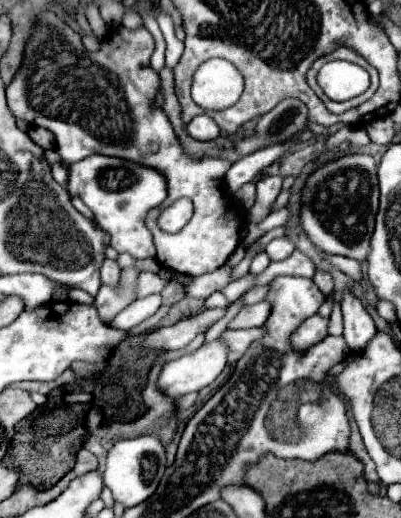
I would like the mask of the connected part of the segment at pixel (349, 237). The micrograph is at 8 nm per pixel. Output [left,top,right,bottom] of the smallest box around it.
[301,154,379,260]

